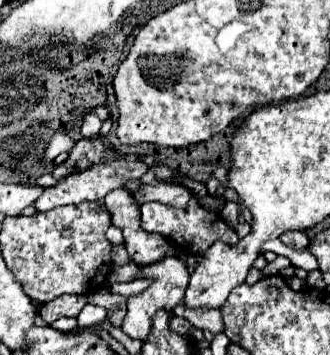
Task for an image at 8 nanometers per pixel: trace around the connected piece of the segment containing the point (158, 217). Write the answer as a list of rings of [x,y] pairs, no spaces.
[[[195,197],[189,199],[185,209],[163,205],[163,203],[155,203],[155,201],[145,203],[141,207],[141,227],[145,231],[149,231],[149,233],[159,233],[159,235],[171,239],[175,245],[185,247],[185,249],[189,249],[195,255],[199,255],[205,249],[209,249],[215,241],[225,241],[225,243],[237,243],[239,241],[235,231],[221,221],[219,213],[203,209]]]

